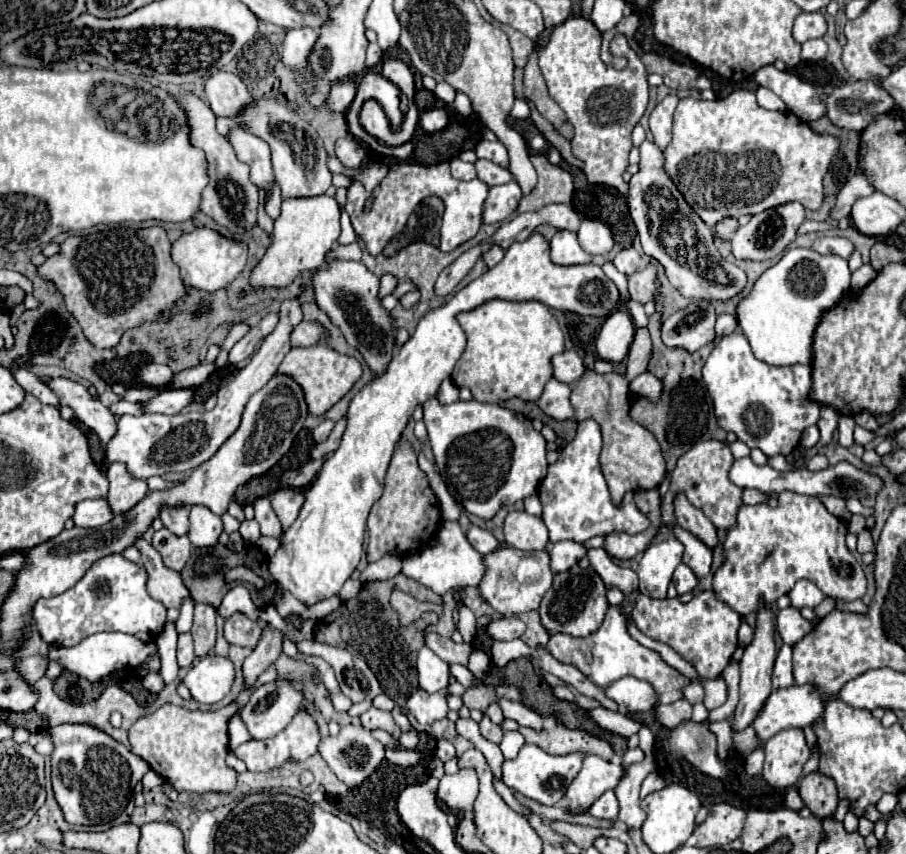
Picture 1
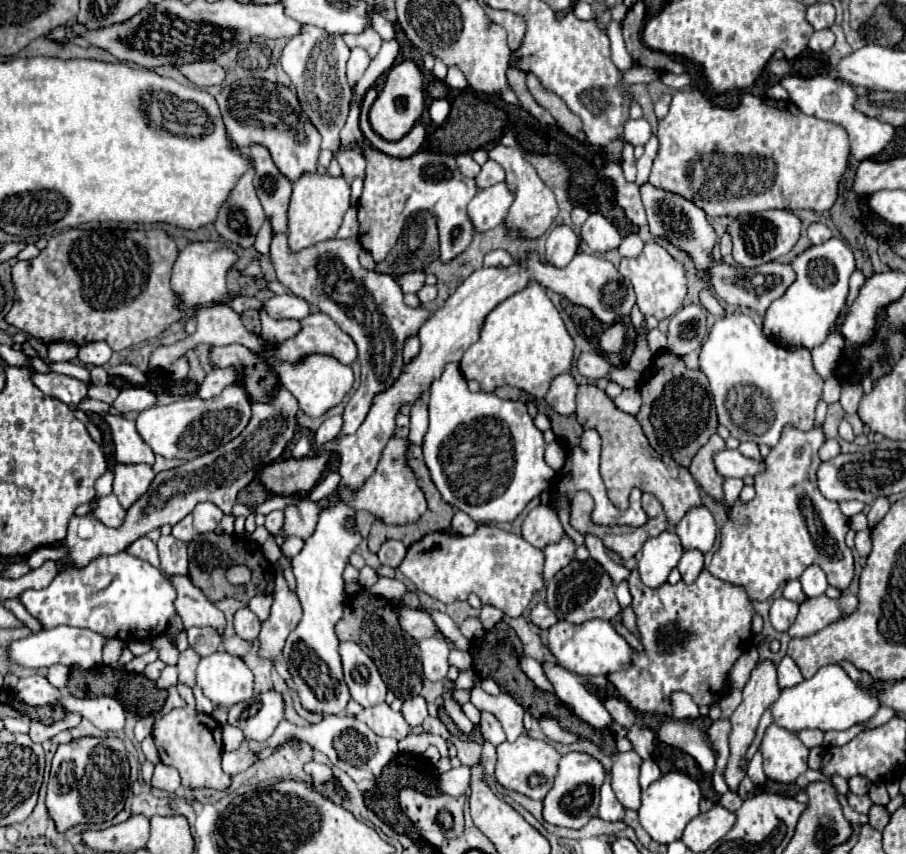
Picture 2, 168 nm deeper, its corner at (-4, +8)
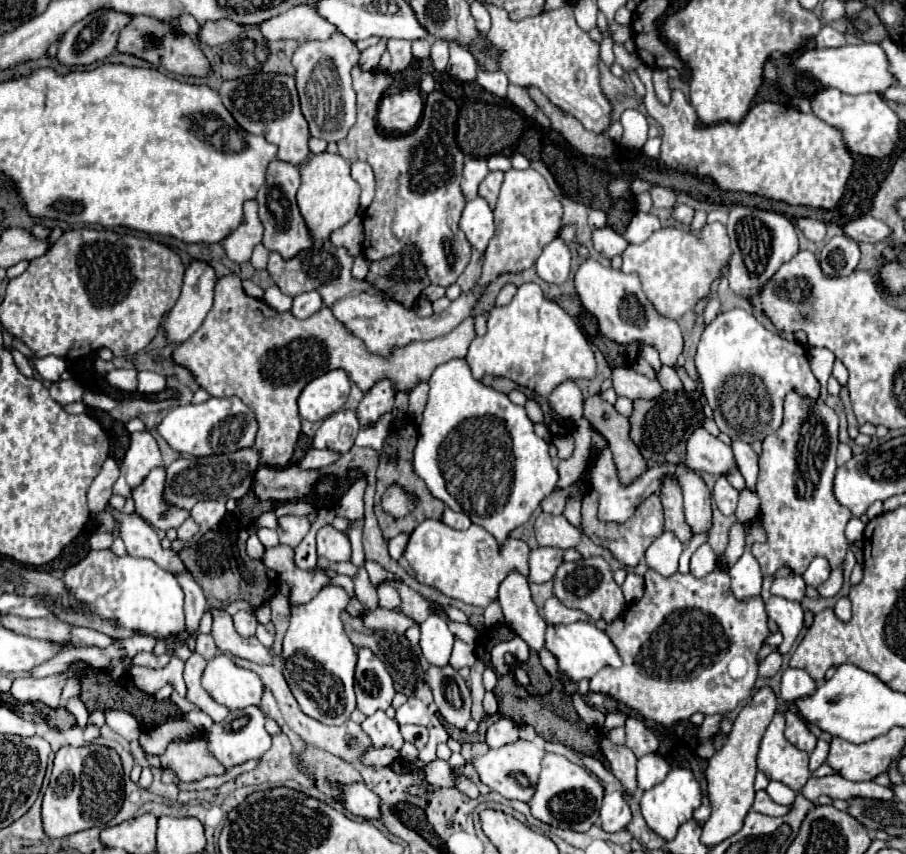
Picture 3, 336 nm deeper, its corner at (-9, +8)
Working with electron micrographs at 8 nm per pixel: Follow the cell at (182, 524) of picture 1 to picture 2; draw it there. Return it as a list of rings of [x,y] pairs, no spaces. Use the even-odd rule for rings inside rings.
[[[191,514],[185,516],[181,522],[177,522],[177,524],[173,526],[173,536],[175,536],[177,540],[181,540],[181,542],[193,540],[195,530],[193,530],[193,516],[191,516]]]

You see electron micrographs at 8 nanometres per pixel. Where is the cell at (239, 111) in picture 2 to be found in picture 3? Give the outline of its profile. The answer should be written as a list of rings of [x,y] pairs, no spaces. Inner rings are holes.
[[[252,74],[236,80],[228,80],[220,86],[220,96],[226,110],[234,116],[234,120],[246,130],[254,134],[264,134],[264,138],[278,146],[276,158],[294,166],[300,166],[308,160],[310,148],[310,130],[306,126],[306,118],[300,110],[298,92],[294,86],[294,76],[286,74]]]

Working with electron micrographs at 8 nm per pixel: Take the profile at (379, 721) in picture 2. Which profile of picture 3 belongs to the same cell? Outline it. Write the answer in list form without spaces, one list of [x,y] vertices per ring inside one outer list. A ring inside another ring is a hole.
[[[378,710],[376,714],[368,716],[364,722],[362,722],[362,730],[370,736],[370,740],[378,746],[386,744],[386,746],[392,746],[396,750],[402,748],[404,744],[404,738],[400,734],[400,726],[396,720],[388,718],[386,712]]]

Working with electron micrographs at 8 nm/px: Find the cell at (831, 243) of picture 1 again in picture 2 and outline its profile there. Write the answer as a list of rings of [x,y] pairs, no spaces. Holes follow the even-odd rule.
[[[811,224],[807,228],[807,236],[809,236],[811,244],[821,244],[831,238],[831,230],[825,224]]]

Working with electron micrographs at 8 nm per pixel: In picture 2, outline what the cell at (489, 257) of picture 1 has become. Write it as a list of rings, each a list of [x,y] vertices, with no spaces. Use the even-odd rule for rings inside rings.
[[[495,250],[485,256],[485,266],[497,266],[497,268],[509,268],[513,266],[513,258],[505,250]]]

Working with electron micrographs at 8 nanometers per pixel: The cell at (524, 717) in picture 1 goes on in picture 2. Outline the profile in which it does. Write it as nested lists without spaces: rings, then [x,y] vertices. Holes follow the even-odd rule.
[[[539,718],[539,724],[541,724],[543,734],[545,734],[549,740],[555,740],[555,742],[561,742],[561,744],[573,744],[573,742],[579,740],[575,734],[565,732],[565,730],[557,724],[557,720],[553,720],[553,718]]]

